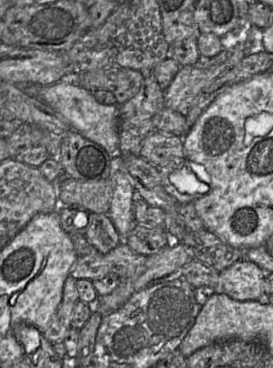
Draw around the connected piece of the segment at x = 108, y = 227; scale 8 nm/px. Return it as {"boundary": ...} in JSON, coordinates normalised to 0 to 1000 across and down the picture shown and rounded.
{"boundary":[[[333,579],[311,641],[322,658],[374,690],[399,688],[443,660],[443,641],[396,582],[381,579]]]}

